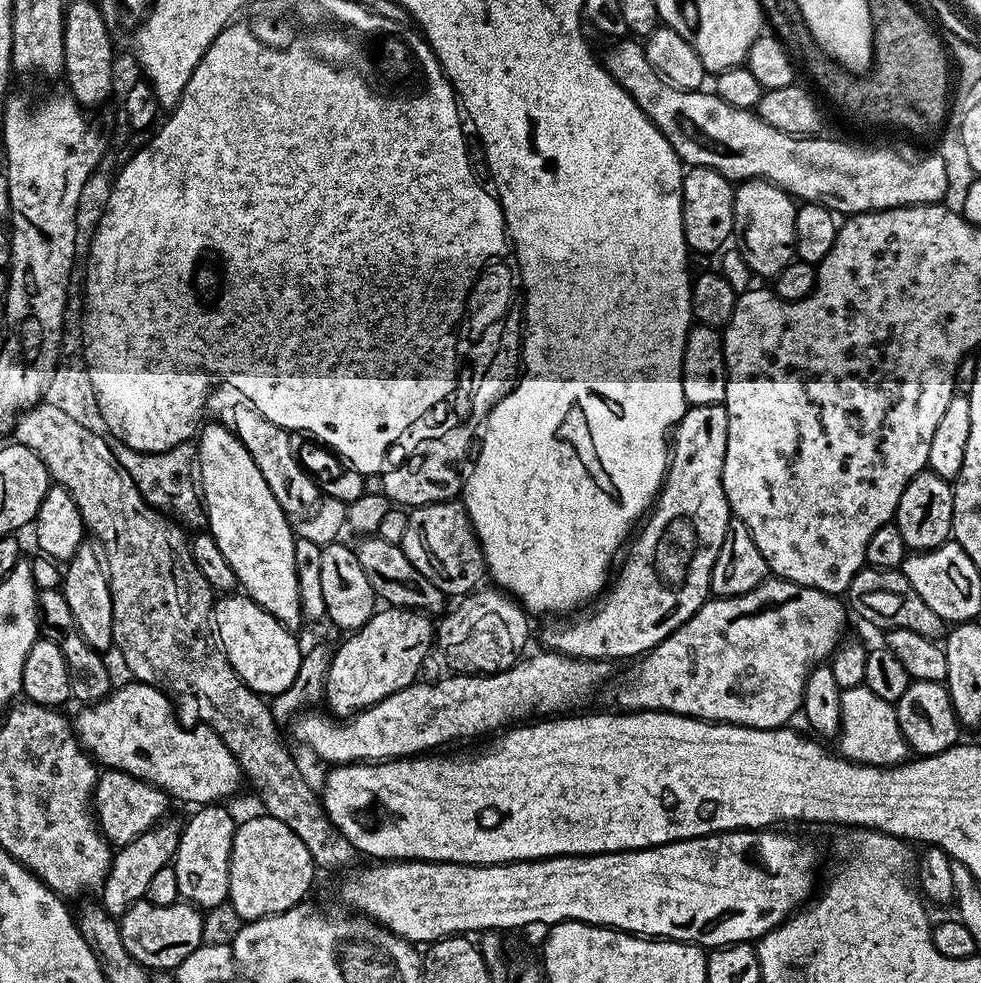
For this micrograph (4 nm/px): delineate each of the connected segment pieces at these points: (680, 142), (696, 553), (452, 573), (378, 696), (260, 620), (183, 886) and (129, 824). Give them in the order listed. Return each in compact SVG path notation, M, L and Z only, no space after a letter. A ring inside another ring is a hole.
M620 38L605 56L602 63L616 81L634 98L634 102L650 118L650 122L670 142L677 156L685 165L712 168L727 180L768 180L777 184L783 192L800 202L821 204L833 213L855 214L881 212L887 208L906 208L914 204L939 204L948 192L948 168L940 156L924 156L921 160L908 161L906 157L888 148L863 148L860 144L847 144L844 140L816 140L815 135L791 136L782 130L774 130L755 111L735 108L730 102L722 102L715 91L689 90L663 80L650 66L643 43L632 38Z
M694 404L685 407L682 418L670 432L670 455L668 470L664 474L664 487L660 489L646 519L627 545L626 555L623 557L624 565L623 560L619 565L620 577L617 580L615 577L607 591L579 614L561 619L564 620L561 624L546 625L543 644L545 649L561 652L563 656L581 656L583 660L601 662L624 660L627 656L639 658L657 648L709 599L714 558L718 558L718 550L722 550L722 538L726 538L726 526L730 519L728 499L722 486L727 437L728 415L723 404ZM656 568L668 568L668 584L660 577Z
M459 499L411 509L400 547L406 558L410 558L415 568L422 570L422 574L426 574L426 578L430 578L430 582L434 582L445 597L465 597L481 583L480 579L485 579L484 555L472 529L468 511Z
M384 606L373 611L372 616L360 628L351 633L352 636L340 649L332 653L329 672L324 683L323 703L333 712L333 717L347 718L355 716L364 708L369 708L380 700L385 700L390 694L402 690L406 686L417 683L420 667L428 656L428 651L434 648L434 620L433 617L414 612L410 608L394 608Z
M228 594L215 601L212 623L230 666L254 692L271 698L286 691L298 674L302 647L293 633L247 595Z
M219 803L197 807L188 821L183 821L180 841L170 866L178 874L180 900L209 910L227 901L230 890L230 850L236 833L237 817L232 817Z
M110 768L99 773L96 779L96 790L92 793L92 804L94 805L94 819L103 834L113 846L121 846L134 842L142 834L146 834L157 824L169 815L168 804L170 797L168 793L163 792L161 788L154 787L150 782L134 778L130 774L120 772L116 768Z

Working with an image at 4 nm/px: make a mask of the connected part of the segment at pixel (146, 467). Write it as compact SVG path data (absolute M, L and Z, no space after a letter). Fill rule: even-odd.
M109 437L107 441L114 458L118 459L118 464L133 479L138 492L152 508L173 516L185 531L202 532L207 529L208 514L204 509L199 489L193 483L191 486L186 482L191 474L193 477L198 466L197 443L193 439L179 443L168 451L160 452L136 451L126 446L121 440L112 437Z

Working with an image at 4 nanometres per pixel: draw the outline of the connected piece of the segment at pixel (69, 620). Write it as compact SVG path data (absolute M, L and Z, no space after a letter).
M60 588L39 589L36 607L40 610L40 631L43 639L54 642L58 650L62 650L62 656L68 663L71 699L81 700L79 703L84 706L103 700L114 688L112 672L104 661L105 657L95 652L86 642L86 638L82 638L82 630L78 630L78 622L74 622L74 613L70 611L63 591Z

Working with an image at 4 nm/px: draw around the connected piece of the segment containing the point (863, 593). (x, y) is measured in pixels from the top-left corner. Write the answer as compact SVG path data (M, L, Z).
M867 566L862 568L851 580L846 598L854 614L856 612L864 621L880 628L879 630L890 628L914 630L924 637L935 640L945 635L946 622L939 618L926 602L923 602L918 592L914 590L914 586L911 586L903 571L899 569L878 569Z

